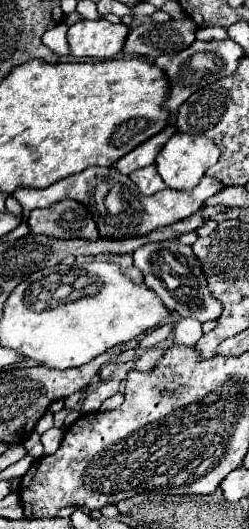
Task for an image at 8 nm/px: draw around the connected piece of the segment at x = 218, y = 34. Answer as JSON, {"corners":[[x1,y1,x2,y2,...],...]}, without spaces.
{"corners":[[206,27,206,29,196,31,196,39,200,39,200,41,220,41,226,37,228,37,226,29,222,29,222,27]]}

